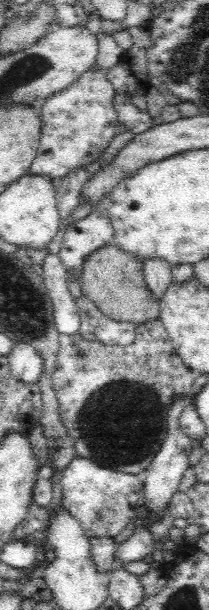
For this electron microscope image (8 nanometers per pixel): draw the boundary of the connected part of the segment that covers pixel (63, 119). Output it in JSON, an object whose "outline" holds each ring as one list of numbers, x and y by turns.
{"outline":[[104,31,97,32,100,55,98,67,80,75,64,90,49,96,40,106,42,117,42,134,36,158,30,165,29,172,58,178,68,174,77,166,90,164,114,138,114,128,119,124,114,109,114,95,117,93,106,78,106,71,119,62,123,50,112,35]]}

